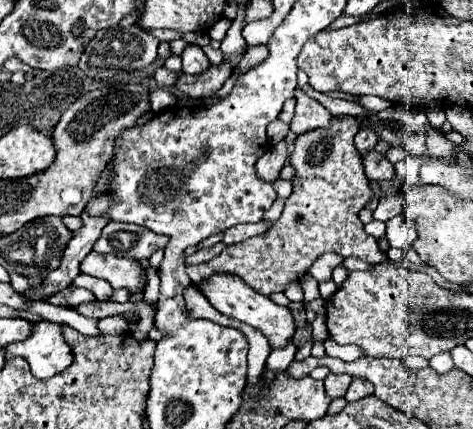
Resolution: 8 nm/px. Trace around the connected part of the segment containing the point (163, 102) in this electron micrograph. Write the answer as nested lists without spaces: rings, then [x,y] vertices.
[[[159,88],[159,90],[151,92],[149,100],[151,100],[151,110],[155,114],[159,114],[159,112],[163,112],[163,110],[167,110],[167,108],[171,108],[171,106],[177,104],[175,96],[169,90],[165,90],[165,88]]]

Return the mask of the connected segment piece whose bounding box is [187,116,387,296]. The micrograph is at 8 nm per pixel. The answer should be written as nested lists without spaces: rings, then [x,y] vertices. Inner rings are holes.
[[[335,116],[329,128],[297,136],[295,150],[289,158],[295,168],[291,180],[293,194],[285,200],[281,218],[265,234],[227,246],[209,262],[187,266],[193,284],[213,274],[235,274],[255,292],[269,296],[273,292],[283,292],[289,282],[301,280],[325,252],[335,252],[343,258],[355,256],[369,264],[383,262],[387,258],[385,252],[373,236],[365,234],[363,222],[359,220],[359,210],[373,198],[373,192],[363,172],[361,154],[353,146],[353,136],[357,132],[359,126],[353,116]]]

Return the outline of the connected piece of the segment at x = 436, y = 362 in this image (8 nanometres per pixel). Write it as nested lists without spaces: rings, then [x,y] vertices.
[[[439,352],[435,354],[431,360],[429,360],[429,366],[435,370],[435,372],[449,372],[453,368],[453,360],[451,360],[451,354],[449,352]]]

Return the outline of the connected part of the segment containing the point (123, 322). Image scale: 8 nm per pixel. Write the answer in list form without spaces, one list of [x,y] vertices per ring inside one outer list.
[[[115,314],[115,316],[107,316],[99,322],[99,328],[103,334],[123,334],[123,332],[129,332],[129,320]]]

